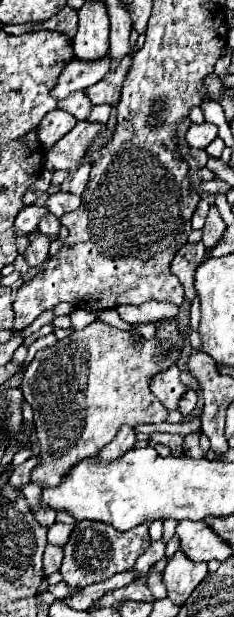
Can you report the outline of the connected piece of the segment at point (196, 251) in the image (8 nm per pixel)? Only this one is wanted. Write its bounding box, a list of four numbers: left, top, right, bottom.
[170,243,206,299]

